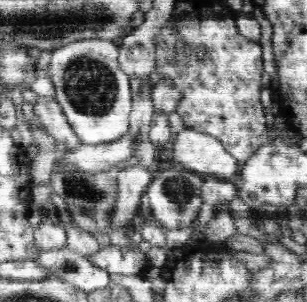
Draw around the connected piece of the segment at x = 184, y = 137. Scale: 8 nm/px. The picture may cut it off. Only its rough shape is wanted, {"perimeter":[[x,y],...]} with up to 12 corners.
{"perimeter":[[185,127],[175,163],[233,182],[241,163],[210,134]]}

